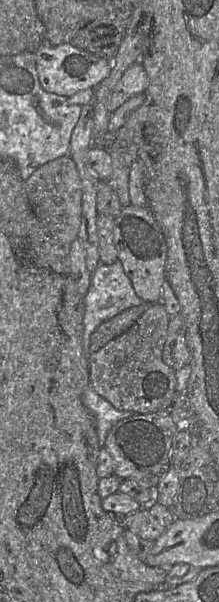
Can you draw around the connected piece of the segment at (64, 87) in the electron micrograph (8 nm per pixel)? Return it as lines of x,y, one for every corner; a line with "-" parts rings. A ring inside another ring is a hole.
44,42
34,51
34,54
43,90
64,97
70,97
79,91
97,87
108,77
113,63
113,61
97,57
69,43
54,46

